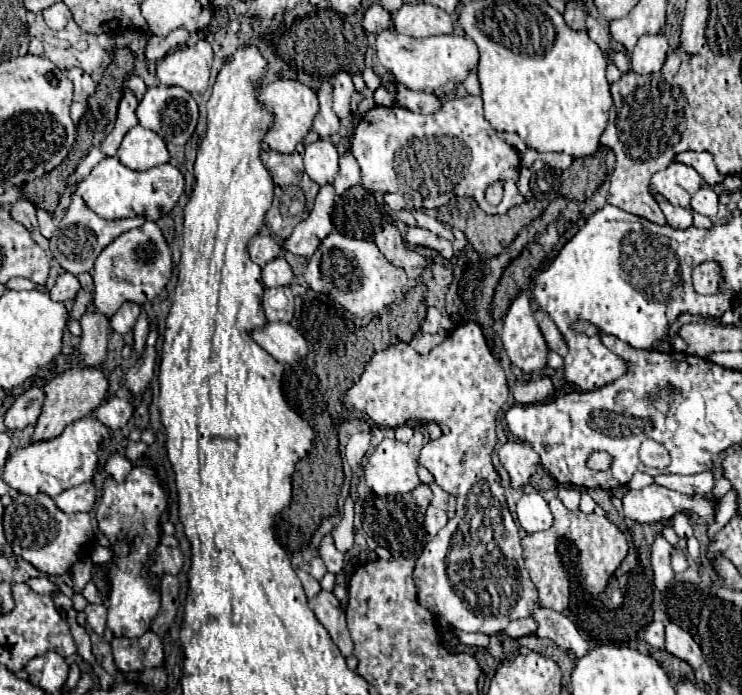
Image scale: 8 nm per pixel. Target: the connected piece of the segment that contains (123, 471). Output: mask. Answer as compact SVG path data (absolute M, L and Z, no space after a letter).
M113 454L113 456L107 460L107 464L105 464L105 472L107 472L111 478L115 478L117 482L123 482L125 476L131 472L131 468L133 468L133 464L131 464L125 456L121 456L121 454Z

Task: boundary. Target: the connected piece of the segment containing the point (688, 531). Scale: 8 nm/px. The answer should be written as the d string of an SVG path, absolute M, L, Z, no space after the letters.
M677 514L677 516L673 516L673 530L675 530L677 536L683 538L683 540L687 540L687 538L693 536L691 522L689 522L689 518L687 518L685 514Z

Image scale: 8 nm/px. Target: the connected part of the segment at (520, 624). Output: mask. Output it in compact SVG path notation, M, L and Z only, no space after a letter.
M529 616L529 618L525 618L525 620L513 620L509 626L507 626L507 636L511 636L511 638L521 638L521 636L529 636L529 634L533 634L537 630L537 622L533 620L533 616Z

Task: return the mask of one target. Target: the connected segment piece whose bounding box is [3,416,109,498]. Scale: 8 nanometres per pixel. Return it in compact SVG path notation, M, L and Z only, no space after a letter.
M85 416L81 420L71 422L63 430L63 434L53 440L29 444L27 448L15 450L3 468L3 478L11 488L19 490L21 494L33 496L37 492L45 492L51 498L55 498L63 490L79 486L93 478L107 438L109 438L107 426L101 424L95 416Z

